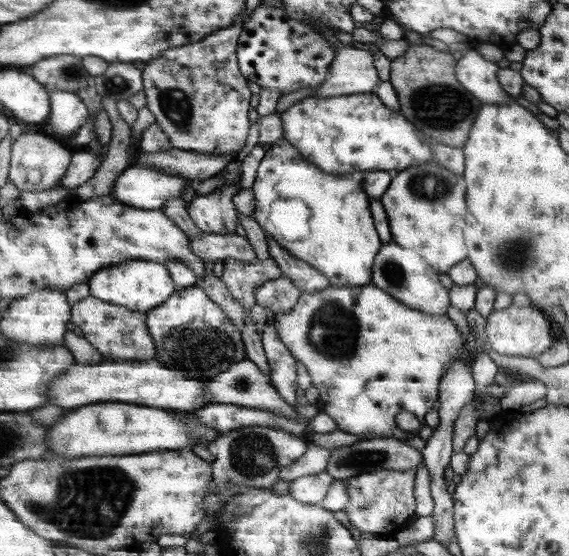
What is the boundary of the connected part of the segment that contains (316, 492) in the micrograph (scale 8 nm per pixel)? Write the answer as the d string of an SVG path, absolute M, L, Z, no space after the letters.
M325 470L315 475L301 476L289 484L289 494L300 503L318 506L333 480Z

